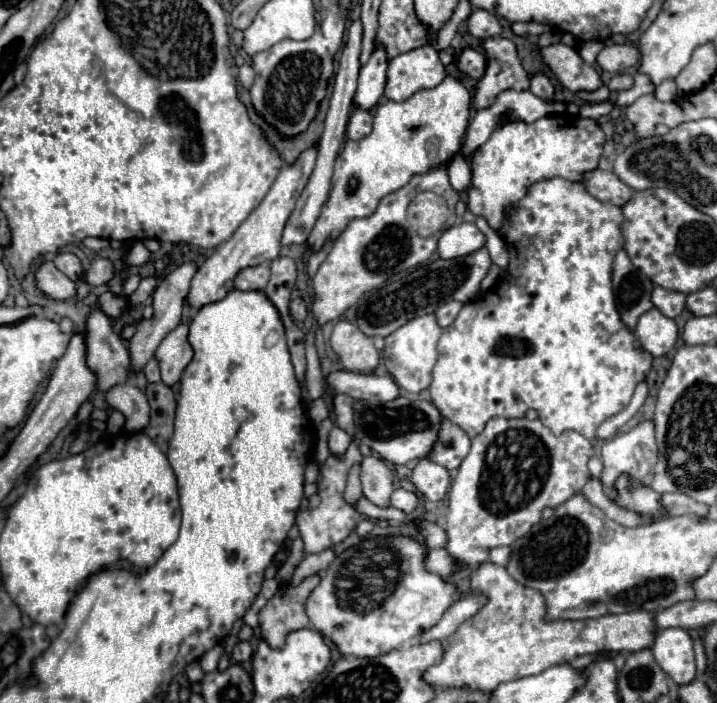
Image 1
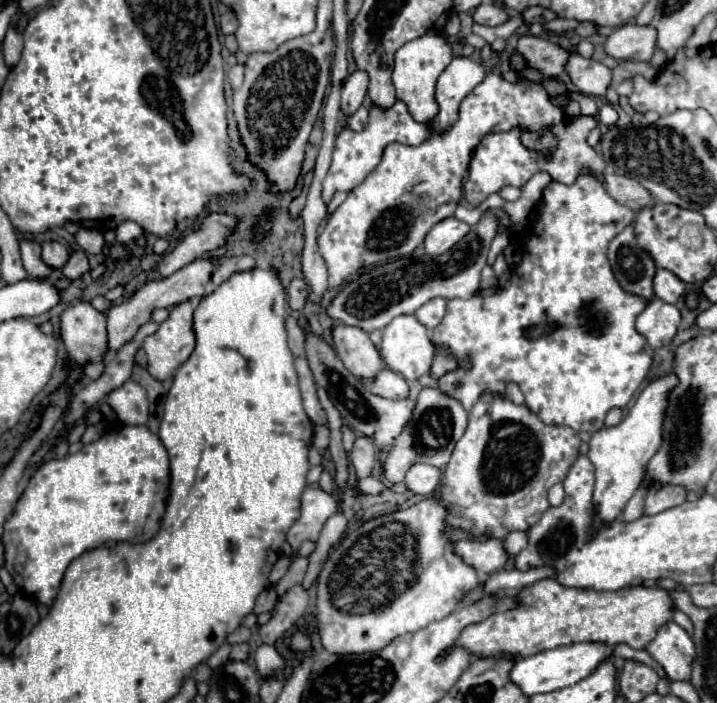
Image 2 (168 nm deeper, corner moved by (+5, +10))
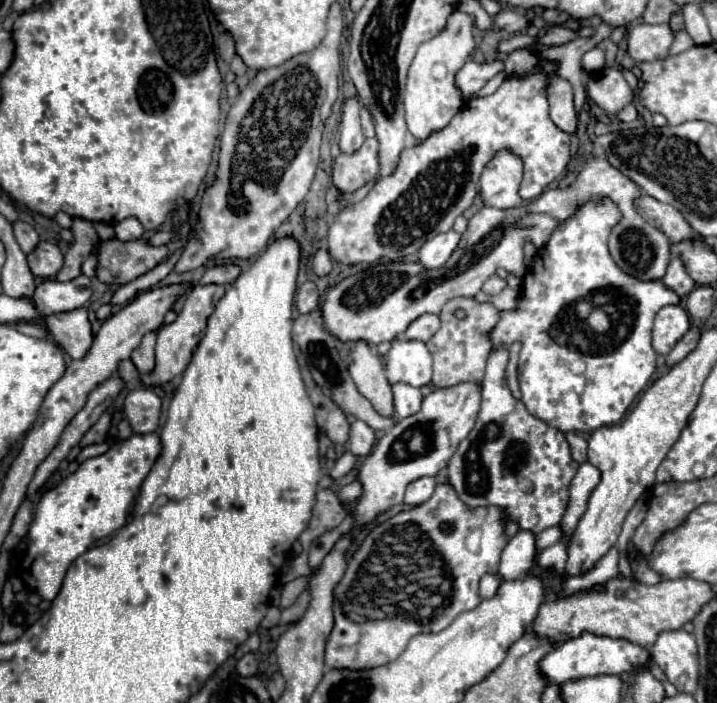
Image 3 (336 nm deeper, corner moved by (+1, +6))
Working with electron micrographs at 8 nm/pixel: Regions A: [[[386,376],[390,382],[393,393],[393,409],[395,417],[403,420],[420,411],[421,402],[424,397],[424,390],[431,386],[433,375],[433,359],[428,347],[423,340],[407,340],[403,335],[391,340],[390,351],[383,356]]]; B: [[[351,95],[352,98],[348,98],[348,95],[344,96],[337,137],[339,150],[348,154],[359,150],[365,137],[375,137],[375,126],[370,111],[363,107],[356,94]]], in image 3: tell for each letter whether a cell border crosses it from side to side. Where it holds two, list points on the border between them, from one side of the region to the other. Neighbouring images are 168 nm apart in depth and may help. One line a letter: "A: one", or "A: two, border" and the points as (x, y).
A: two, border (391, 385), (396, 382), (402, 382), (419, 386), (422, 389)
B: two, border (362, 106), (359, 112), (360, 127), (365, 136)

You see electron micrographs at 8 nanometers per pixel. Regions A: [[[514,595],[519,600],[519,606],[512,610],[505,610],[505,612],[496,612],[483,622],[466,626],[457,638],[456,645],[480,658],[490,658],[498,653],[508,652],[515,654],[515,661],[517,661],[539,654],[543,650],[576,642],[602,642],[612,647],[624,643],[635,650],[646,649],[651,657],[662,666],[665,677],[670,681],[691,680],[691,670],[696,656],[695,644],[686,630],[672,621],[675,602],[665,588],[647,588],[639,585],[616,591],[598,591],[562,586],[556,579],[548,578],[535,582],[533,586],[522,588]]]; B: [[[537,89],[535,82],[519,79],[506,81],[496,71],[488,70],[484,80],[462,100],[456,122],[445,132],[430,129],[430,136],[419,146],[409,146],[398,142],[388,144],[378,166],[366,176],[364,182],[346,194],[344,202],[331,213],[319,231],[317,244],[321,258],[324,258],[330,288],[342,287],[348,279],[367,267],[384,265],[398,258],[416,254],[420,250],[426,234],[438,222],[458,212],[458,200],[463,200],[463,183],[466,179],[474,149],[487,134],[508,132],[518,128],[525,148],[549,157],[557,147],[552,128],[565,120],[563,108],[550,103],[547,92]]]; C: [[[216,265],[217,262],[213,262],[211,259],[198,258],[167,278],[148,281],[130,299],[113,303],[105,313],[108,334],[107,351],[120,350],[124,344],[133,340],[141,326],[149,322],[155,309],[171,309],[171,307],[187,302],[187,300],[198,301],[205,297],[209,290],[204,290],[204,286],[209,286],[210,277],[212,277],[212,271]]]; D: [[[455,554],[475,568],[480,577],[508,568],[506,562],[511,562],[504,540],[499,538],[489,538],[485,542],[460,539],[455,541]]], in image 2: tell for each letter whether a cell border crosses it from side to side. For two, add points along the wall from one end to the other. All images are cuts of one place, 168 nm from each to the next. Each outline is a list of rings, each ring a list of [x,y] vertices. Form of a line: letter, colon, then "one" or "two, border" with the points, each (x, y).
A: two, border (671, 621), (667, 621), (657, 630), (645, 646), (646, 648)
B: one
C: one
D: one

